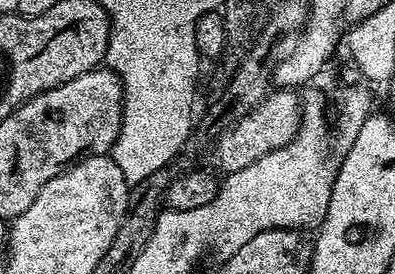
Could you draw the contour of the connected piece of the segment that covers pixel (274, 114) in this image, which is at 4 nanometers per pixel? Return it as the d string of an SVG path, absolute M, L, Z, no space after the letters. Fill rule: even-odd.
M277 88L270 91L265 101L224 130L216 139L218 166L216 169L223 170L222 173L226 175L232 174L242 168L247 168L249 164L256 163L269 152L284 147L289 140L295 138L301 118L302 103L296 91L289 88Z

